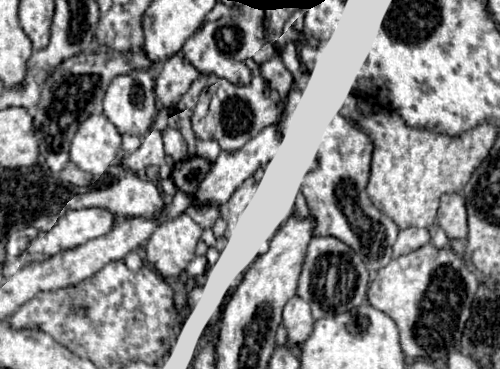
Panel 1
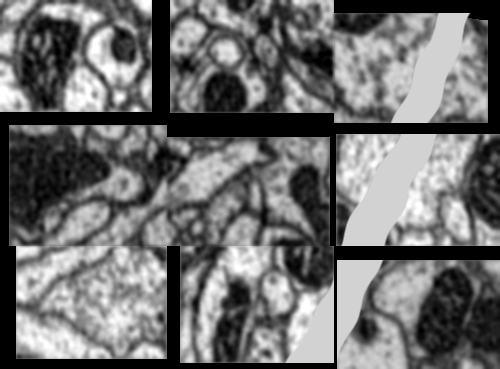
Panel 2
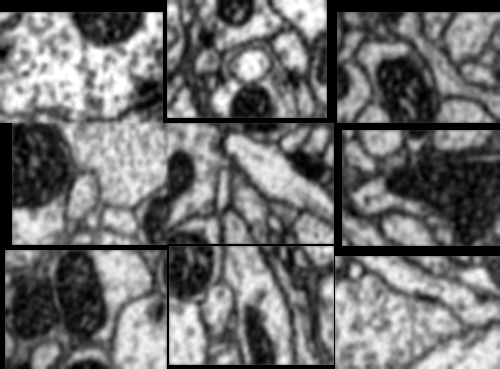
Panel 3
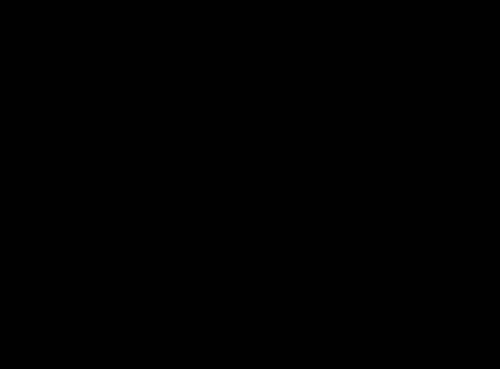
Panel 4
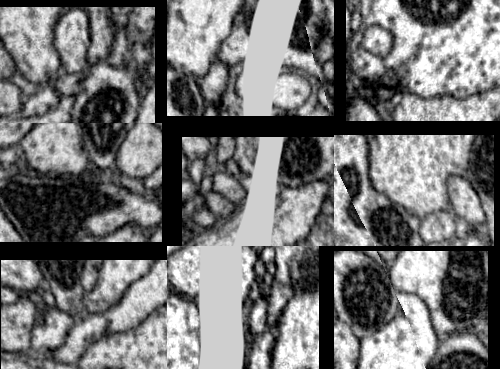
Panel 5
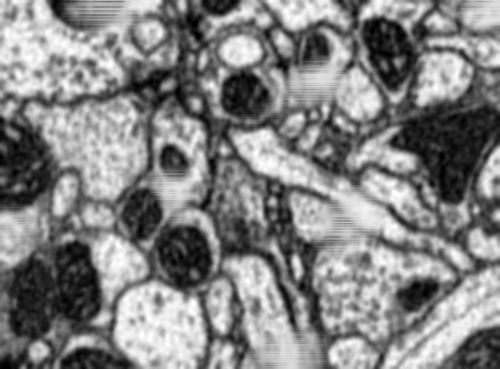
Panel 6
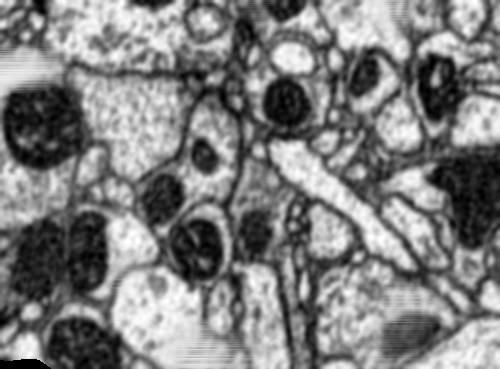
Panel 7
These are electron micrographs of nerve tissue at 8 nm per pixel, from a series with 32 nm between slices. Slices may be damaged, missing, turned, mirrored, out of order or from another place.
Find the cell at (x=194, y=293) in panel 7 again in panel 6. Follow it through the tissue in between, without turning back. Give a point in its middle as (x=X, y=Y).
(x=161, y=332)

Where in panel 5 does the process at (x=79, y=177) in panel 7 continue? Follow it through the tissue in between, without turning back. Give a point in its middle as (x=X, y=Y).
(x=466, y=203)

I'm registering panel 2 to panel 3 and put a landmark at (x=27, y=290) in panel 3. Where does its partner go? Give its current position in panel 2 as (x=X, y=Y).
(x=496, y=308)

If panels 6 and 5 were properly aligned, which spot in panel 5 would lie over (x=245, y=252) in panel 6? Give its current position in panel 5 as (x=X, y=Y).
(x=306, y=299)

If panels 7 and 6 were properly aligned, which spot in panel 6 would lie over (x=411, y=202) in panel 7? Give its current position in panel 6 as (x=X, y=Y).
(x=386, y=169)

